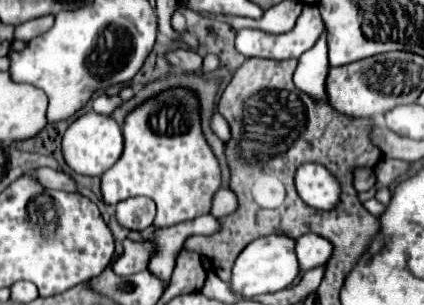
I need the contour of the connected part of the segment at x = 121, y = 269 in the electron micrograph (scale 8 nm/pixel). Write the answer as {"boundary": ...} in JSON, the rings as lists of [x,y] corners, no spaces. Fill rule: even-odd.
{"boundary":[[[124,239],[124,253],[122,257],[114,263],[114,273],[116,275],[128,275],[128,273],[138,273],[148,267],[148,259],[152,253],[152,243],[134,243],[130,239]]]}

